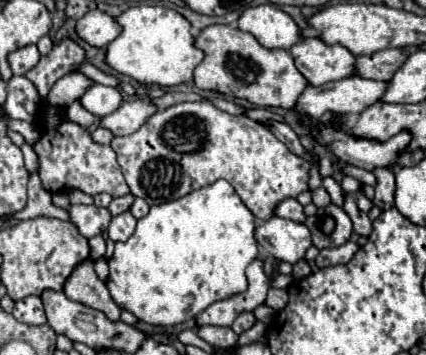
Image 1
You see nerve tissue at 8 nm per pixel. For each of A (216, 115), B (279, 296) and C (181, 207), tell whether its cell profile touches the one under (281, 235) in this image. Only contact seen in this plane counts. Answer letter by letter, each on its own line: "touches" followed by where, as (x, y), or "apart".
A: touches (265, 219)
B: apart
C: touches (256, 238)

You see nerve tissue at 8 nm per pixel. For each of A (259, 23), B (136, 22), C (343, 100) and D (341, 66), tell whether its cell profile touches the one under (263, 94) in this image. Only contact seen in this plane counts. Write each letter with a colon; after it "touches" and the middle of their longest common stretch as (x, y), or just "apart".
A: touches (258, 41)
B: touches (202, 58)
C: touches (299, 95)
D: touches (298, 69)

